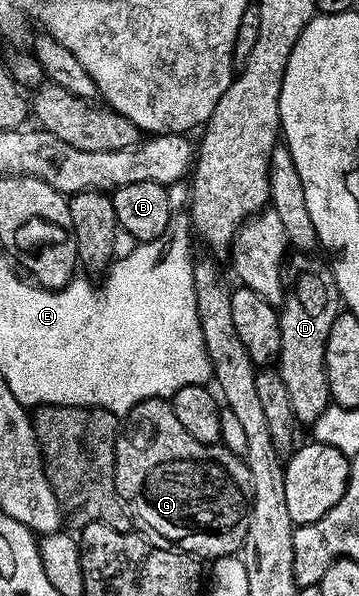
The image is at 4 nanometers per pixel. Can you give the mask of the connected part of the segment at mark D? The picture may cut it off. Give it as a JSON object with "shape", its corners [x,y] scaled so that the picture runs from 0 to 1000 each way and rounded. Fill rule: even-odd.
{"shape":[[[819,423],[794,435],[786,468],[786,505],[774,520],[780,544],[780,591],[769,619],[802,651],[802,671],[813,671],[813,691],[833,710],[869,711],[925,680],[914,631],[908,629],[908,579],[914,557],[925,557],[925,537],[947,525],[947,495],[928,451],[872,424]]]}

